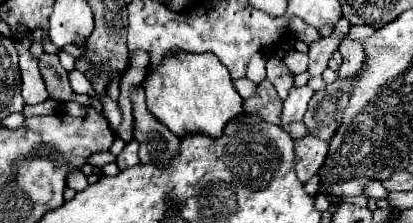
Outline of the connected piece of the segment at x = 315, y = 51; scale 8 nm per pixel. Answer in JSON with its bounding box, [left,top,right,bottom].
[308,18,349,77]

